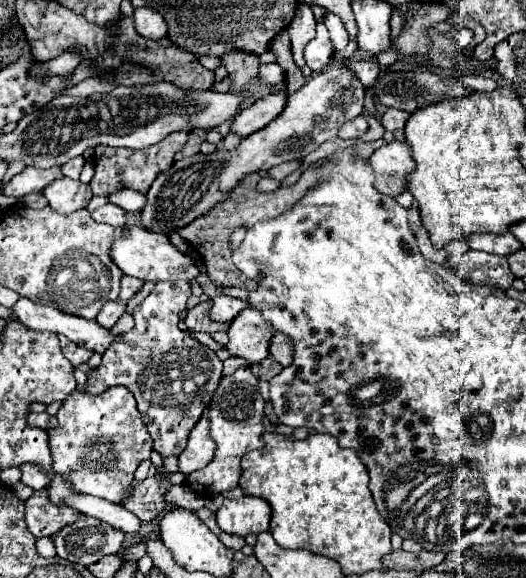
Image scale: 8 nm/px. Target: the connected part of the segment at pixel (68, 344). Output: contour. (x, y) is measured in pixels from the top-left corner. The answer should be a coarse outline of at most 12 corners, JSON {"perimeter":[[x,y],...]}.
{"perimeter":[[61,340],[61,352],[73,366],[87,362],[93,356],[87,348]]}

